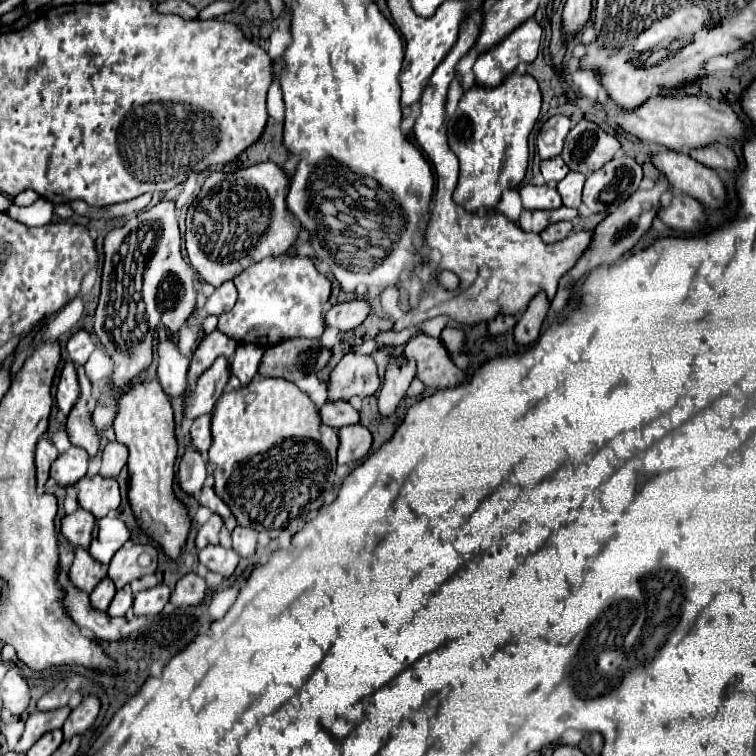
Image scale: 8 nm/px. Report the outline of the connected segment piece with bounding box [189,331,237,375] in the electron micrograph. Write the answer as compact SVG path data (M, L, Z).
M215 331L211 335L207 335L199 349L195 351L193 355L193 361L191 361L191 369L189 369L189 375L201 375L205 369L211 367L211 363L217 359L217 357L225 357L225 359L231 359L233 353L235 353L235 347L237 343L233 339L229 339L227 335L223 335L221 331Z

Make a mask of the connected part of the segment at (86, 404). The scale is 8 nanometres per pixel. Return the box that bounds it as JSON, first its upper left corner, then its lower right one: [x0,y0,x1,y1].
[65,367,101,457]

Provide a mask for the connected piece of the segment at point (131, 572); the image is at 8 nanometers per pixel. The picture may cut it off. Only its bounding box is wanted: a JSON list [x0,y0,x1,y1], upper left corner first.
[109,545,159,589]

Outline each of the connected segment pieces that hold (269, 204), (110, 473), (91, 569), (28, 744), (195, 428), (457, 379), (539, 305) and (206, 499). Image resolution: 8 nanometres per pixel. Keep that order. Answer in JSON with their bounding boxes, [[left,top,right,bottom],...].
[[185,163,301,287],[99,427,129,477],[69,549,107,593],[15,707,71,753],[189,415,211,455],[403,335,465,389],[515,291,549,345],[199,487,235,531]]

